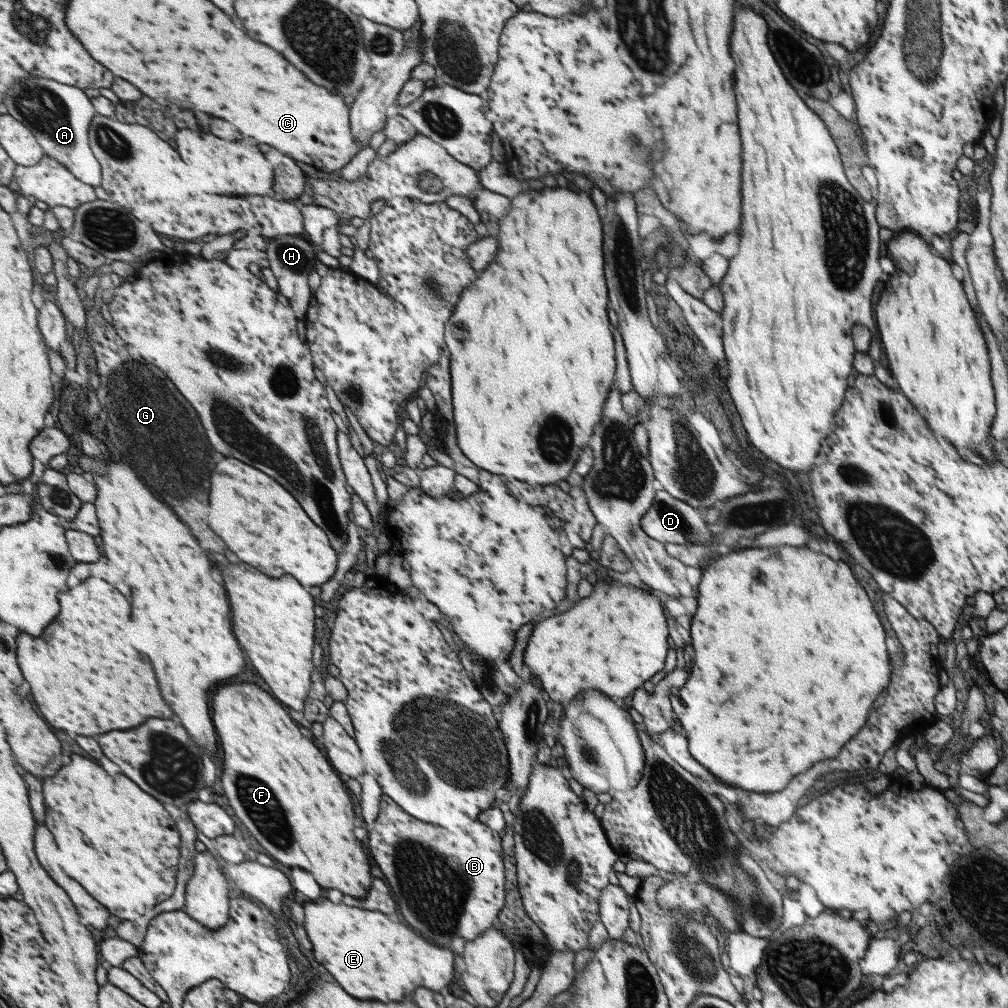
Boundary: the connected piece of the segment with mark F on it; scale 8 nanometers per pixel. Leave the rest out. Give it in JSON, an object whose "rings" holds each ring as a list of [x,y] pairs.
{"rings":[[[258,684],[222,688],[214,698],[214,718],[226,754],[226,772],[222,782],[230,798],[229,804],[244,824],[248,822],[251,834],[270,850],[276,860],[316,874],[324,888],[338,888],[354,898],[364,898],[372,886],[372,876],[364,846],[354,836],[354,800],[346,782],[320,746],[302,732],[286,706]]]}

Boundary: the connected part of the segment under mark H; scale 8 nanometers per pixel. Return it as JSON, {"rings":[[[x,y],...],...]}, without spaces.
{"rings":[[[280,235],[274,237],[274,241],[269,243],[266,251],[270,255],[270,268],[278,275],[280,292],[290,300],[294,300],[294,310],[298,312],[298,318],[306,318],[308,308],[314,298],[314,292],[310,286],[310,276],[316,270],[316,262],[318,262],[316,248],[303,236]]]}

